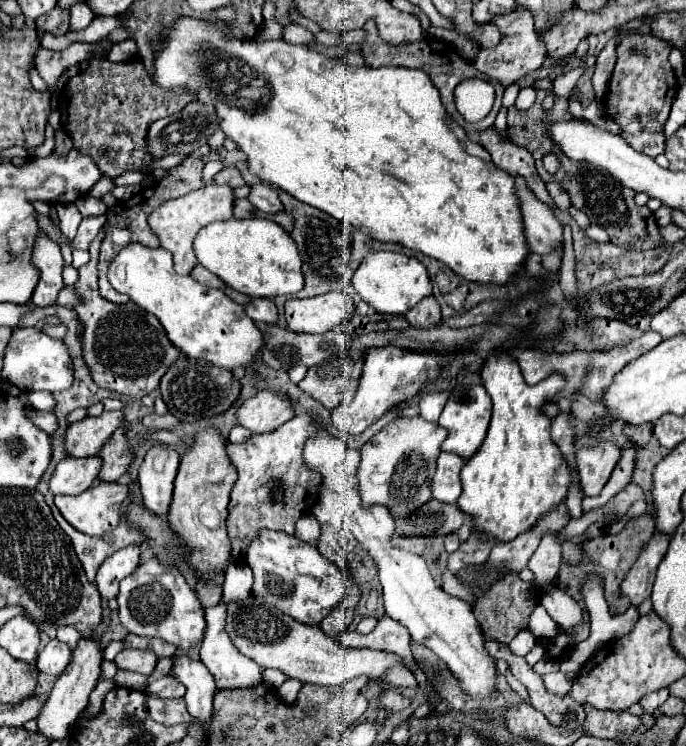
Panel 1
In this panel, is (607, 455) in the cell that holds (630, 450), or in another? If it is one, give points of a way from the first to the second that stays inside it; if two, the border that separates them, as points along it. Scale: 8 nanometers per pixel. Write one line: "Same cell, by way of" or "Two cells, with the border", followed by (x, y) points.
Two cells, with the border (585, 497), (597, 497), (600, 495), (606, 483), (610, 480), (614, 467), (618, 464), (621, 451)

